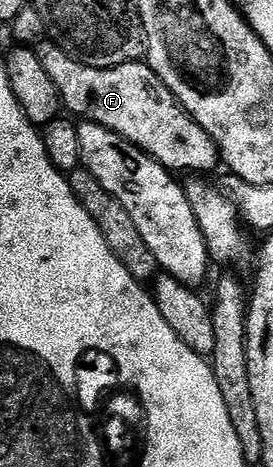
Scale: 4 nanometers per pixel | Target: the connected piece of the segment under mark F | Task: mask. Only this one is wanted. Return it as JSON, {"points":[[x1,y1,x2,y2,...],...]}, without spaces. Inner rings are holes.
{"points":[[49,39,39,41,36,48,44,72,51,77,52,83,56,83,56,91,60,91,60,99,67,114,83,121,91,121,100,127,108,127,108,131,116,131,116,135,128,139,128,143,140,147,149,157,175,174,206,175,209,169,219,168,218,144,210,138,208,131,204,131,204,127,200,127,200,123,190,118,190,114,174,98,172,91,168,91,166,84,150,70,149,64,133,61,120,67,101,69,80,63]]}

